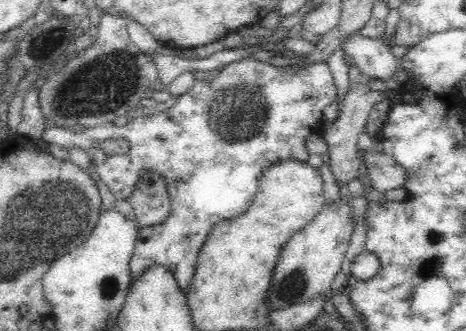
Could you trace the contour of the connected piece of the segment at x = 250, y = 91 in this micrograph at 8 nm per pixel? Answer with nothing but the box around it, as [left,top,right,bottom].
[41,59,336,293]

